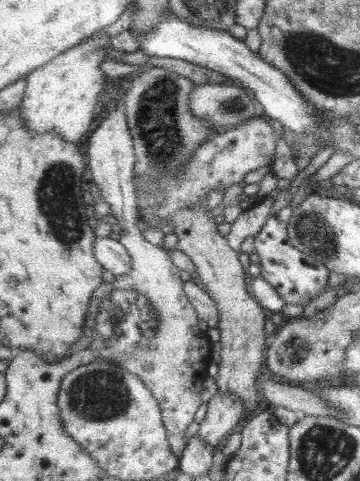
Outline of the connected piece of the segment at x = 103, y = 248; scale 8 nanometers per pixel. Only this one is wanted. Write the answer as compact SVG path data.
M97 237L97 260L106 270L111 271L115 277L128 274L132 264L126 248L118 241L110 237Z

